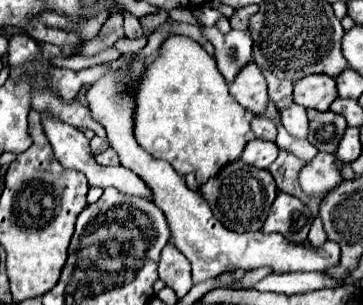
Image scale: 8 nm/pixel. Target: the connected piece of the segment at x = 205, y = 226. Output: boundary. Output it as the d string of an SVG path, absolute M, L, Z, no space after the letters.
M132 63L124 69L120 69L118 73L106 73L102 79L98 79L90 91L86 93L86 99L88 99L88 105L90 105L90 111L92 111L92 117L104 125L106 129L106 135L108 135L108 141L110 141L110 147L120 155L120 163L128 169L132 169L136 175L140 175L148 187L152 189L154 193L154 201L156 205L164 211L166 219L168 219L168 225L170 225L170 231L172 231L172 243L190 259L192 263L192 277L194 277L194 283L200 283L200 281L206 281L210 277L216 277L220 273L224 273L226 269L256 269L256 267L270 267L274 273L294 273L294 271L324 271L324 269L330 269L332 265L338 265L340 261L340 247L334 241L326 241L322 247L312 247L308 243L292 243L292 241L286 241L280 233L262 233L262 231L256 231L256 233L236 233L236 231L230 231L226 227L222 227L222 223L212 215L208 203L202 199L200 193L196 191L190 191L184 183L184 179L162 159L154 159L152 155L148 155L134 139L132 135L132 97L128 95L128 91L124 91L124 87L120 87L120 79L122 83L130 83L134 81L136 77L140 75L140 65Z

